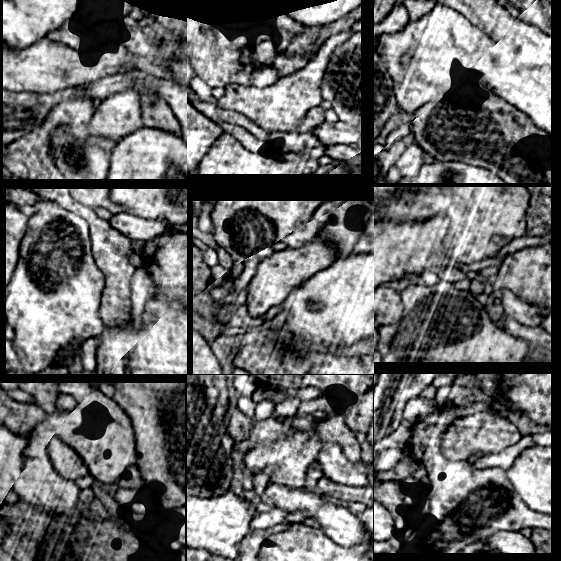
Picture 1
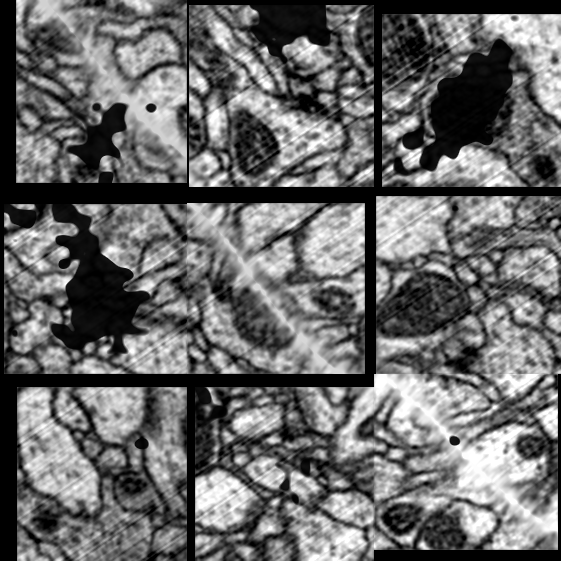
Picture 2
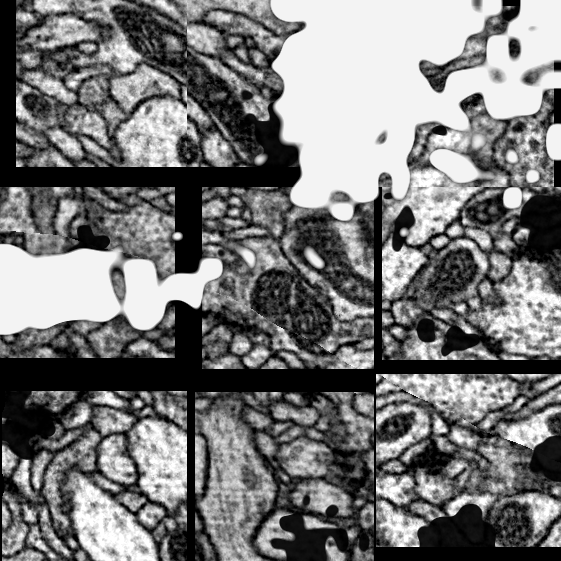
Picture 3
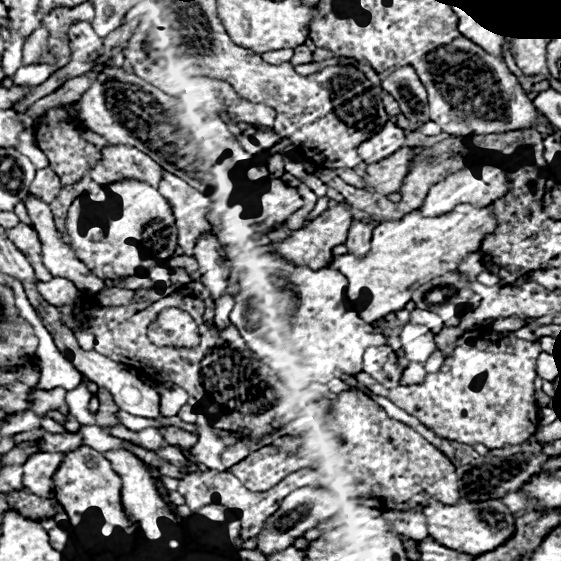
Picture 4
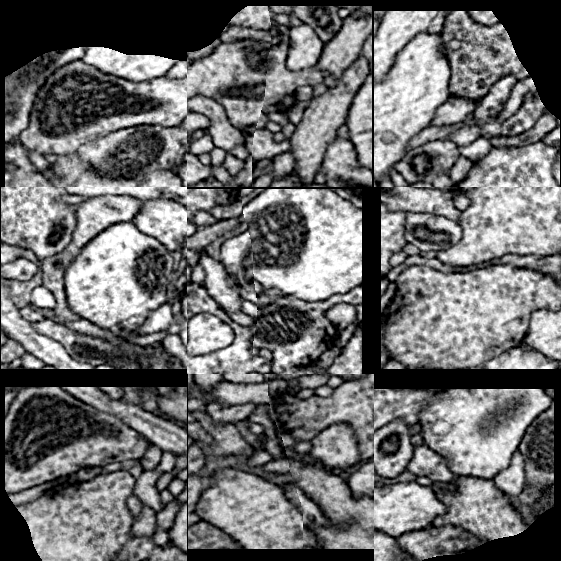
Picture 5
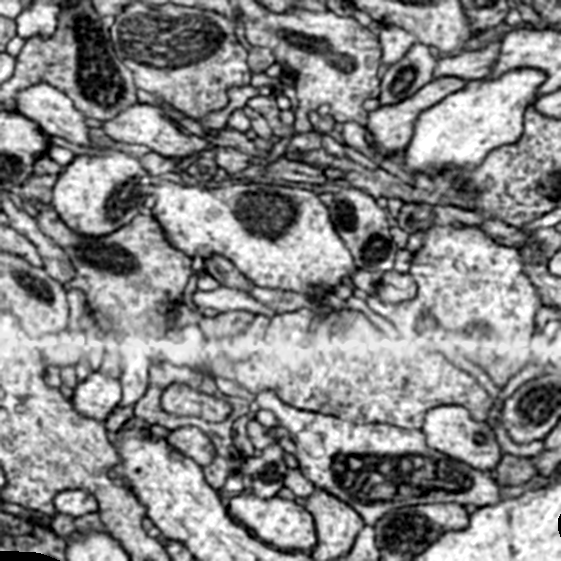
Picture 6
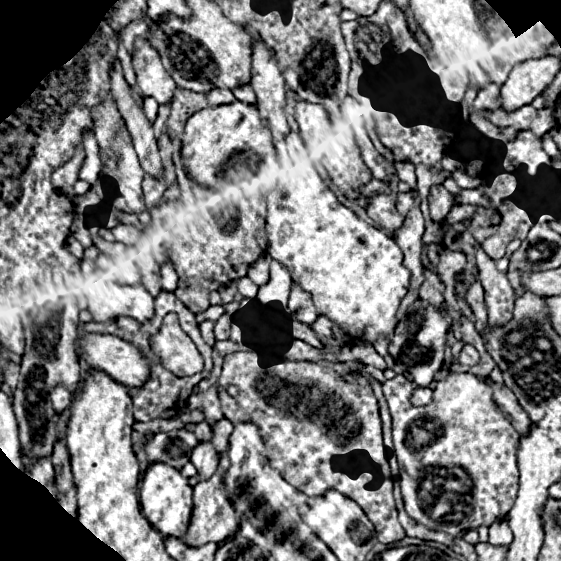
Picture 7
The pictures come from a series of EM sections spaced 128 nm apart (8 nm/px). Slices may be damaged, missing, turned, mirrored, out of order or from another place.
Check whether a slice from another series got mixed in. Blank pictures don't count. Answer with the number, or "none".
none

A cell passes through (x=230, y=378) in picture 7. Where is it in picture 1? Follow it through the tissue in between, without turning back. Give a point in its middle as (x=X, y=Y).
(x=479, y=433)

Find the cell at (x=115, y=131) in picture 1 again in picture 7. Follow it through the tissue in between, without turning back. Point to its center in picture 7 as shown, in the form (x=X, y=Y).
(x=346, y=169)

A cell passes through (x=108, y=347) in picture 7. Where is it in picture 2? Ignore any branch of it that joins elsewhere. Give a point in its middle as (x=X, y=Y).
(x=273, y=474)

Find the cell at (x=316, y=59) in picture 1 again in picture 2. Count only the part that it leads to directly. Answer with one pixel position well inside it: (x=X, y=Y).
(x=305, y=56)

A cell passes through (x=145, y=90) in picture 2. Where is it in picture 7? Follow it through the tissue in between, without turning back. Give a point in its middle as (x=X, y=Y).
(x=228, y=146)

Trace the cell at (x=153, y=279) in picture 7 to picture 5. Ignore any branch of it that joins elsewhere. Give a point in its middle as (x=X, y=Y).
(x=193, y=463)

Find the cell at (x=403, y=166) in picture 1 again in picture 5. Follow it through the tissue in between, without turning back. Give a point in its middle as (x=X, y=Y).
(x=341, y=168)

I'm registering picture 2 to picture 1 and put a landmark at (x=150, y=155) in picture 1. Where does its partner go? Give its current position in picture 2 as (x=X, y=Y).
(x=178, y=83)

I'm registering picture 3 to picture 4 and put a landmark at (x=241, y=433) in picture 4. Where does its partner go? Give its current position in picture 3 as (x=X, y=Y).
(x=321, y=396)

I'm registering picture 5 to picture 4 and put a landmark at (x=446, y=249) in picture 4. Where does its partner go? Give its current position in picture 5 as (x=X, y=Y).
(x=413, y=115)

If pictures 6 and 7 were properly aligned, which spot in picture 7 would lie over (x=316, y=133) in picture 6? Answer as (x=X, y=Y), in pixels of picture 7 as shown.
(x=456, y=231)

